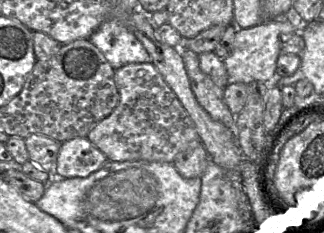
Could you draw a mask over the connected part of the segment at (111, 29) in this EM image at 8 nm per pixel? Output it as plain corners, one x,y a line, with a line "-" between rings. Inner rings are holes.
121,20
104,21
89,39
114,70
129,63
152,62
145,47

